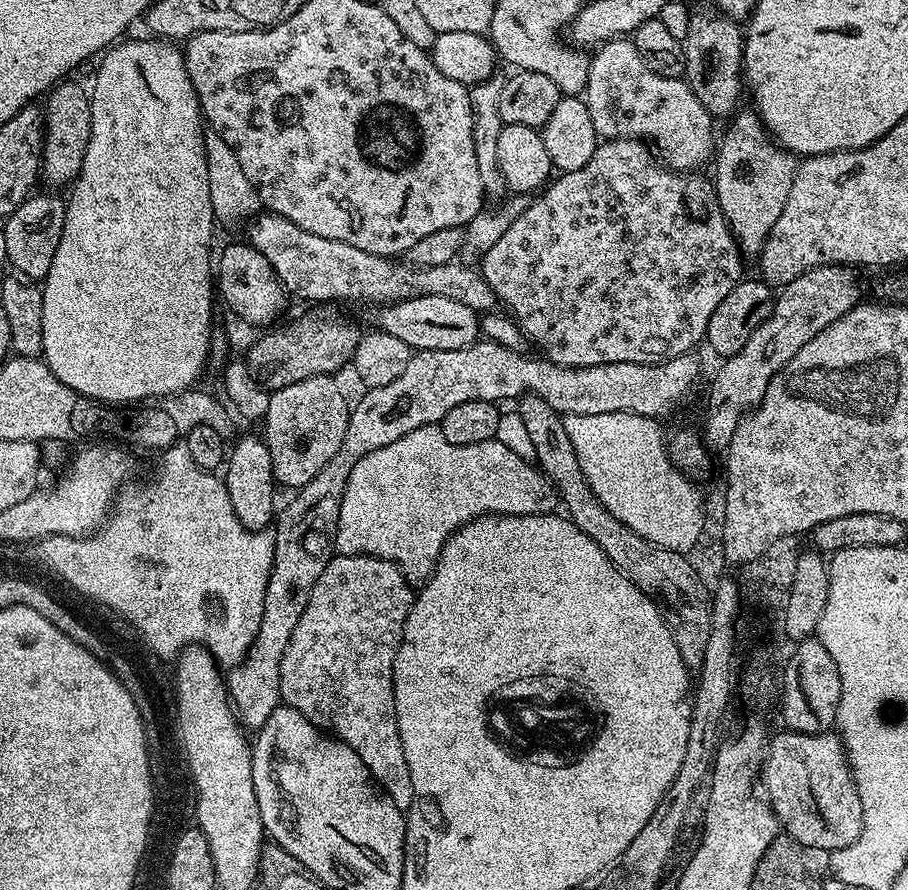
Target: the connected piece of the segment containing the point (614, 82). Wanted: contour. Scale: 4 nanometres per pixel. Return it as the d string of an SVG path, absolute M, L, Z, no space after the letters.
M628 38L599 45L591 61L588 85L584 87L582 99L588 105L597 137L651 142L659 159L669 169L678 172L703 169L700 167L713 159L714 118L706 106L698 102L687 80L666 78L650 70Z

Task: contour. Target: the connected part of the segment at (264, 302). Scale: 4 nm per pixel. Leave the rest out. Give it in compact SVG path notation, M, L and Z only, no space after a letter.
M247 242L228 244L218 256L218 296L228 303L236 316L248 324L268 324L284 308L286 293L280 279L274 274L270 262L257 248Z

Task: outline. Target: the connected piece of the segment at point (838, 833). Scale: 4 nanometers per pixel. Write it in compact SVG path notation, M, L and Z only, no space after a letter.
M780 730L773 740L771 737L766 744L762 765L762 788L772 809L779 817L783 817L784 823L792 829L795 836L800 837L808 846L816 846L831 854L842 846L850 846L850 842L862 834L862 798L858 796L858 786L852 777L852 767L848 764L844 742L835 731L811 736Z

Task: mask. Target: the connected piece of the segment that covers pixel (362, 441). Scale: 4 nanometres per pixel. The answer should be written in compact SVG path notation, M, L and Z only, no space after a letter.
M481 338L476 343L466 346L462 350L426 350L425 352L413 351L410 362L406 362L406 370L402 370L402 374L398 374L398 378L394 378L394 382L386 382L386 386L378 386L377 388L367 389L363 394L364 397L360 401L351 405L348 413L348 425L346 426L346 438L342 442L342 446L338 450L338 454L334 454L334 458L330 458L330 462L326 462L326 466L322 466L322 470L311 480L305 488L299 489L295 493L296 496L284 509L281 507L278 512L278 519L275 521L277 534L277 545L274 546L273 568L270 570L269 585L266 586L265 609L262 612L262 624L258 627L258 634L252 648L248 652L248 656L240 665L229 667L226 672L226 683L228 685L228 699L232 701L232 706L236 710L237 717L245 729L258 730L266 722L266 718L270 718L270 714L275 708L281 707L280 698L280 667L282 666L282 654L286 654L286 646L290 644L290 634L294 634L294 626L298 626L298 618L302 618L302 610L306 610L306 602L310 590L314 586L314 582L318 582L318 574L322 574L326 570L326 566L334 555L334 545L336 543L336 527L338 526L338 510L342 506L342 494L346 490L346 482L350 478L350 470L354 470L354 466L366 454L370 454L374 450L382 450L382 446L390 446L390 442L398 442L398 438L402 438L406 434L410 434L410 430L418 430L422 426L430 426L431 424L439 425L446 418L446 414L454 409L454 406L462 406L462 402L490 402L496 404L500 400L515 401L523 396L524 393L532 393L540 395L546 402L560 412L562 417L570 415L594 415L603 412L633 412L634 414L649 416L653 418L663 418L668 416L688 395L692 392L692 387L696 384L696 379L700 376L700 364L695 360L695 355L679 356L678 358L670 358L662 364L635 364L634 362L610 362L609 364L599 364L598 366L586 366L585 368L563 368L557 364L552 364L549 360L537 358L535 355L521 354L506 346L499 345L498 342Z

